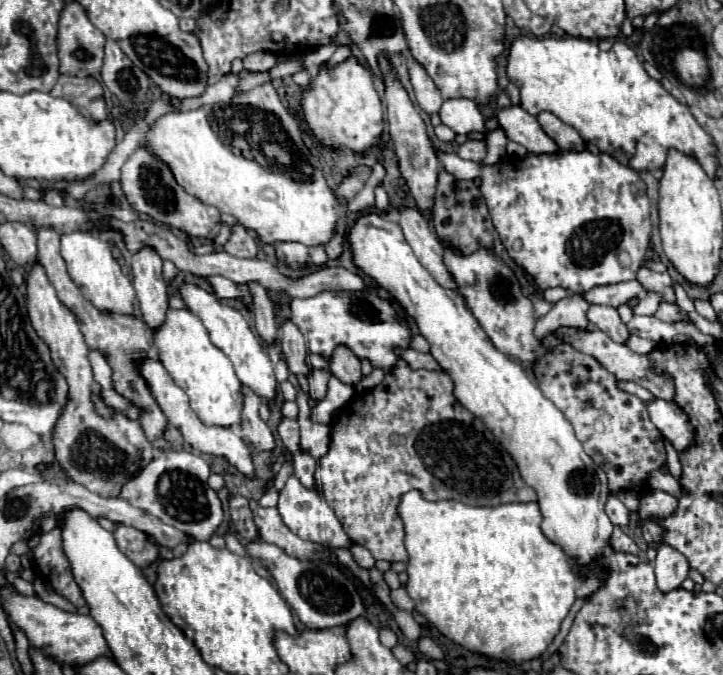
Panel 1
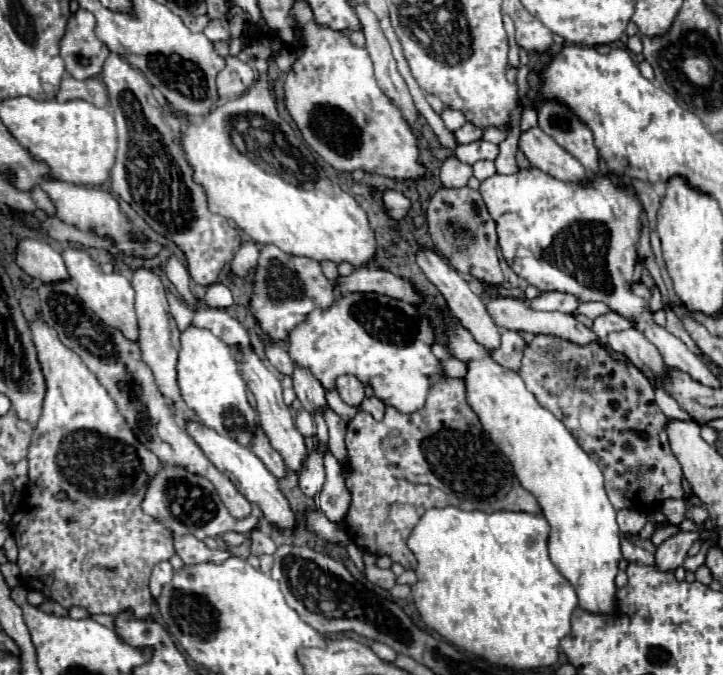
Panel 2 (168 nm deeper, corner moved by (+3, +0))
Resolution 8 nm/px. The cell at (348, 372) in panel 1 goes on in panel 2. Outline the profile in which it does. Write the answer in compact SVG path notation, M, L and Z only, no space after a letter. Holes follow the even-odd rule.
M342 375L336 381L336 391L342 397L342 401L352 407L360 407L364 399L364 385L354 375Z

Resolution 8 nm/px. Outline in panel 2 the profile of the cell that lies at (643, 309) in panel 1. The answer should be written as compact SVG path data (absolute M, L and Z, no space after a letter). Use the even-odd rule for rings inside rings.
M580 303L578 309L576 309L572 315L586 315L586 317L590 317L590 319L596 319L598 315L608 313L608 311L610 311L610 309L604 307L604 303Z

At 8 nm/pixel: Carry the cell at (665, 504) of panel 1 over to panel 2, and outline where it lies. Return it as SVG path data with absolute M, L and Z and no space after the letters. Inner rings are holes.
M666 499L660 505L660 511L668 517L668 521L672 525L680 525L686 519L686 509L688 509L688 505L682 499Z

